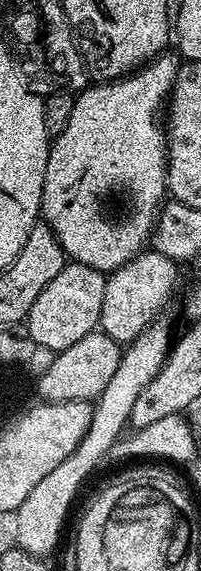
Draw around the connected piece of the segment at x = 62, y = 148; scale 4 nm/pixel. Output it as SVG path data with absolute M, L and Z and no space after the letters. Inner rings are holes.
M161 53L152 59L151 62L140 67L139 70L122 78L115 80L104 80L95 86L89 85L75 95L76 103L74 112L70 112L70 121L66 123L66 132L62 132L57 138L51 139L48 147L48 163L46 164L46 176L44 177L44 187L42 188L42 200L40 201L40 212L43 221L49 230L52 231L53 238L59 244L61 250L73 263L81 266L89 266L95 270L111 272L122 268L132 258L138 255L149 245L152 230L156 227L157 217L166 201L168 194L168 147L166 145L166 134L162 129L162 122L156 117L161 117L162 107L167 103L172 86L176 83L176 71L178 69L178 58L175 53Z

